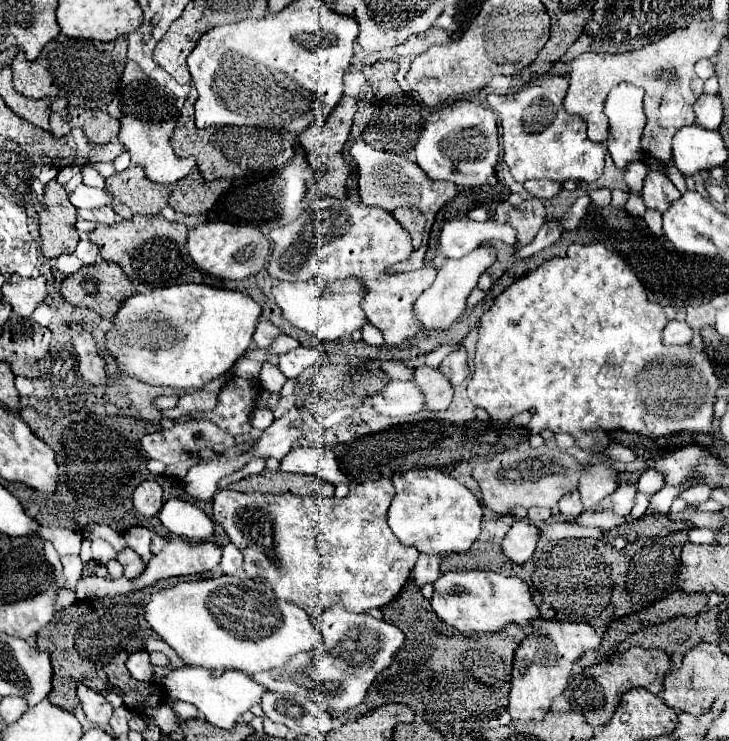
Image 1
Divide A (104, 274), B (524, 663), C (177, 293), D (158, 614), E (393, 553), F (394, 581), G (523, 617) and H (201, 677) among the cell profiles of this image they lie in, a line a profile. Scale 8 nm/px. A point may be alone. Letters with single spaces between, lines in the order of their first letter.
A
B
C
D
E F
G
H

